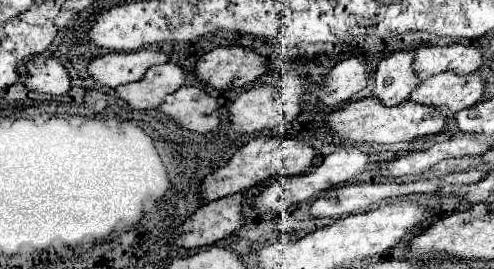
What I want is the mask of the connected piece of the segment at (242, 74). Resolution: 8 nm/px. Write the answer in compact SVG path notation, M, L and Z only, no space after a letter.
M241 46L215 48L203 54L193 72L199 82L213 86L219 92L243 88L255 82L267 70L267 60L253 50Z

